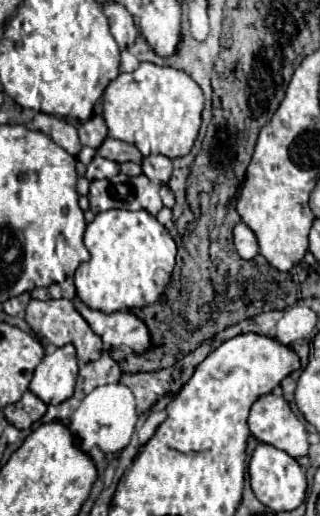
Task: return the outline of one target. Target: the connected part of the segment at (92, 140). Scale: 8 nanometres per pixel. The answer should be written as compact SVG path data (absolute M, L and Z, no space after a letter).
M94 115L78 127L78 135L80 135L82 145L98 149L102 141L108 137L108 127L100 115Z

